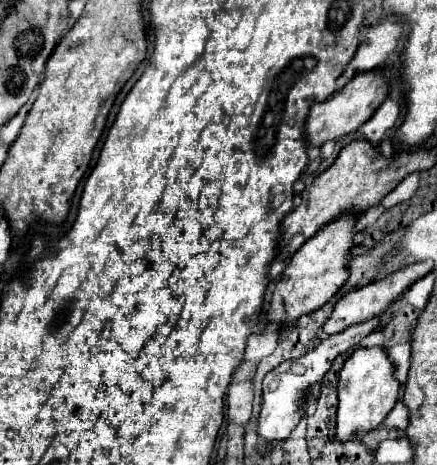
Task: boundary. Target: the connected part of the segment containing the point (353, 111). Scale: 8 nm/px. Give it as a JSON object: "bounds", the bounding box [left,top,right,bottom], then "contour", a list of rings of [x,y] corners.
{"bounds":[305,73,387,147],"contour":[[[359,73],[355,75],[343,89],[331,95],[323,103],[313,103],[309,115],[305,119],[305,141],[309,147],[321,147],[327,141],[339,141],[341,137],[357,131],[373,111],[385,101],[387,97],[387,83],[377,73]]]}

